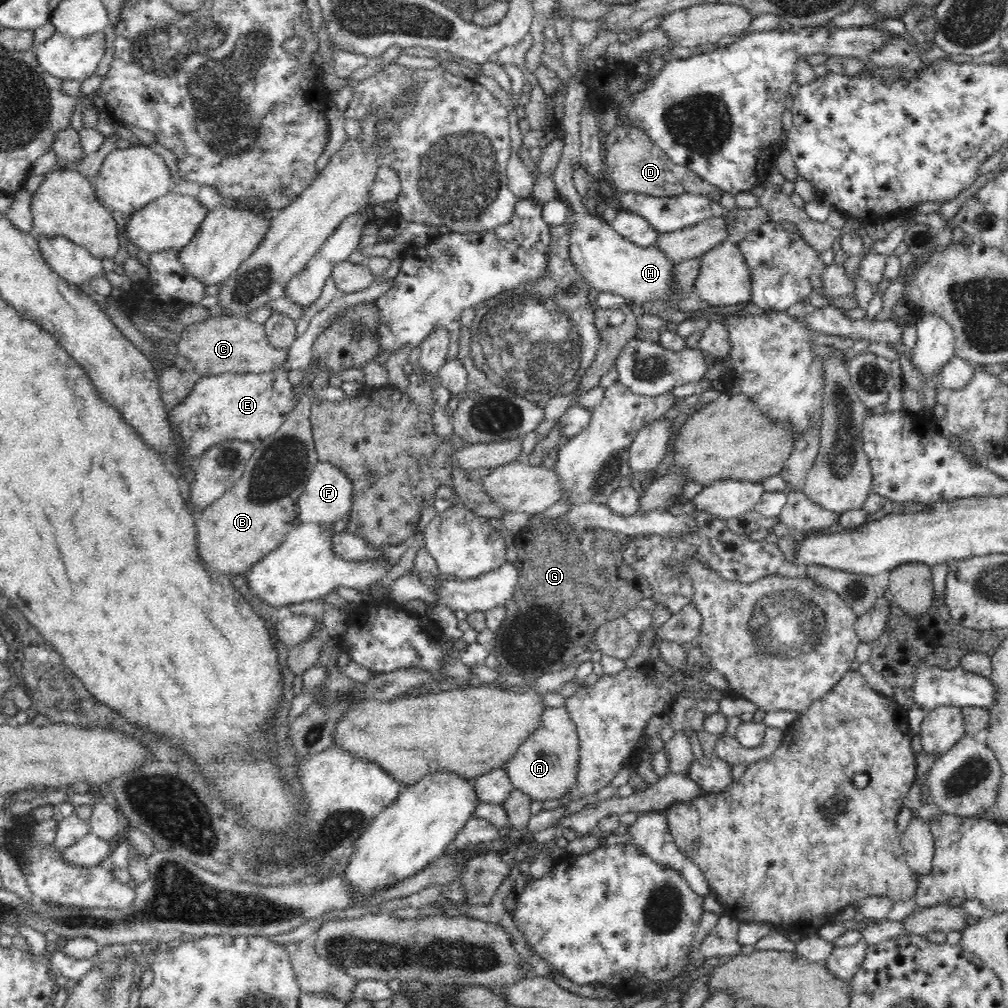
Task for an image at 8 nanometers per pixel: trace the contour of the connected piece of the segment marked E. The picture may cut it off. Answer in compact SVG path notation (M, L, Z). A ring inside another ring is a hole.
M170 366L168 369L156 368L156 376L159 379L163 404L170 410L170 423L178 429L182 448L186 449L185 459L188 466L192 466L212 445L225 440L238 439L257 443L268 438L282 426L290 410L296 406L296 402L292 400L293 384L288 381L288 372L279 367L260 374L226 372L213 377L202 377L188 367L180 371L178 367Z

